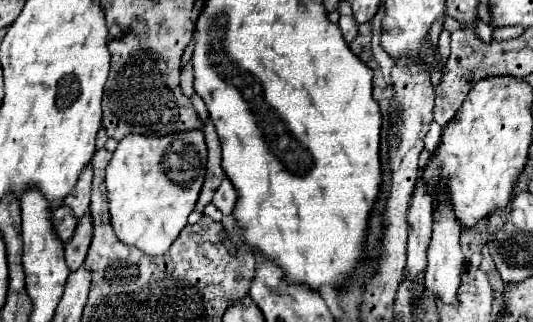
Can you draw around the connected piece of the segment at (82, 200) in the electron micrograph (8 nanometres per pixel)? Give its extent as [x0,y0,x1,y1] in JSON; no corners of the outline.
[65,166,93,218]

